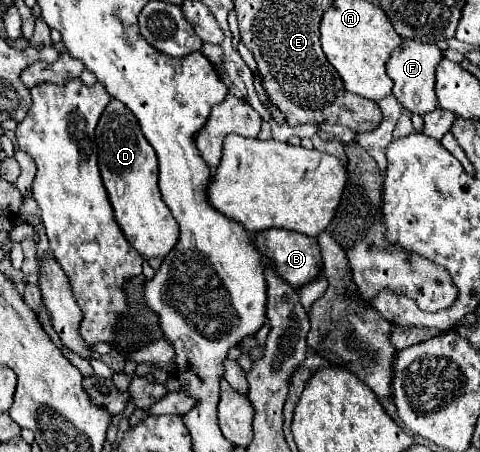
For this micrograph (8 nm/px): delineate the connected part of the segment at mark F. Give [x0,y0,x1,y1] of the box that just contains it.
[387,40,443,114]

